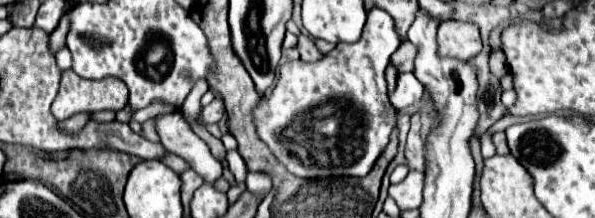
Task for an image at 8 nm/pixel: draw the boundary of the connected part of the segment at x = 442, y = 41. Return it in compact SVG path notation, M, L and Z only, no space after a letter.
M444 21L438 27L438 55L470 61L482 51L480 31L474 23Z

